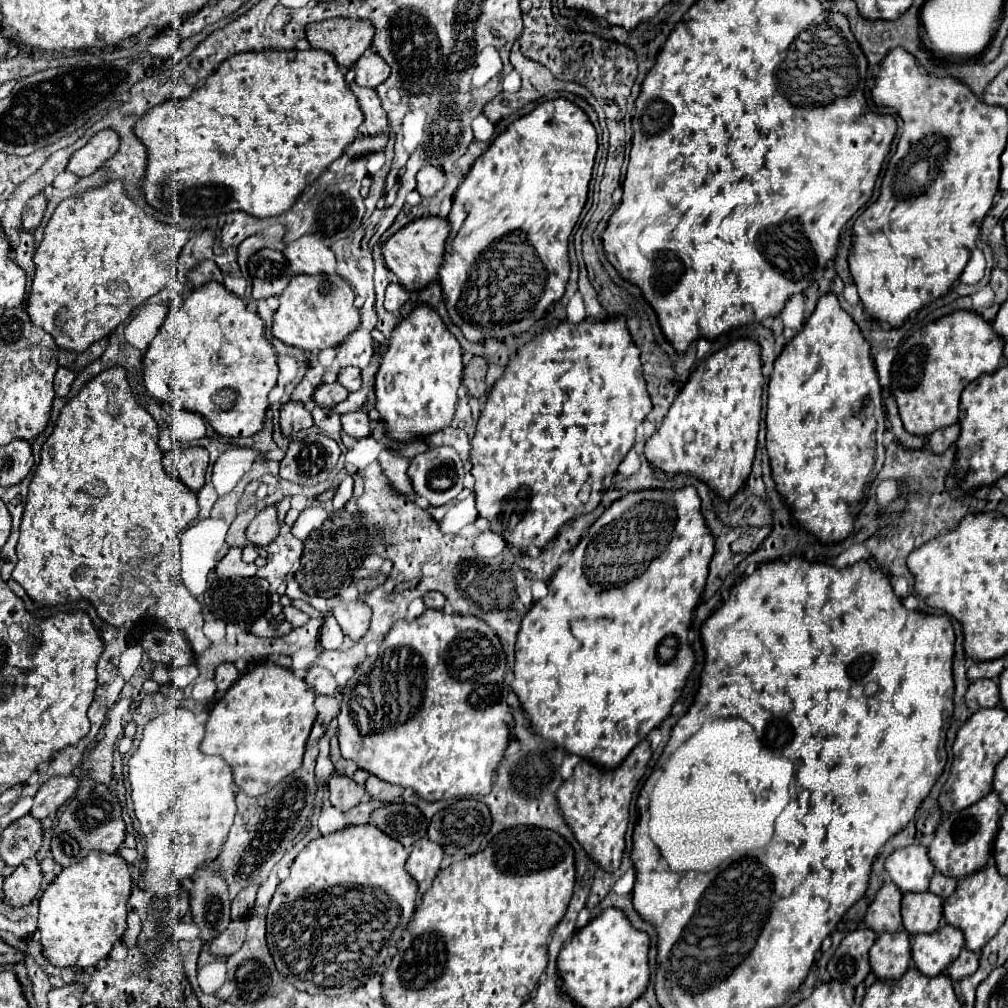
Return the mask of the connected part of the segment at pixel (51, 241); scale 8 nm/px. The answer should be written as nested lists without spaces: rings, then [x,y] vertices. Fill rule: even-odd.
[[[110,182],[88,192],[80,192],[62,200],[44,228],[44,238],[34,254],[34,282],[26,312],[34,326],[44,328],[58,348],[84,352],[94,342],[106,338],[118,324],[142,306],[150,296],[158,294],[170,278],[174,278],[174,262],[180,258],[188,234],[174,226],[164,226],[148,218],[122,190],[122,182]]]

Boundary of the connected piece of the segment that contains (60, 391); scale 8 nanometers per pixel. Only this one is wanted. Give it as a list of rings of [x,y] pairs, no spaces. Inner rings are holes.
[[[58,368],[56,376],[54,376],[54,390],[56,390],[58,398],[62,398],[62,396],[66,396],[70,392],[70,384],[74,382],[74,378],[76,378],[76,374],[72,370]]]

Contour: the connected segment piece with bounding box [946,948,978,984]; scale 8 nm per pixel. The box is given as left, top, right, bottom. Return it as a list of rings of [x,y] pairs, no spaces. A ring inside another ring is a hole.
[[[964,948],[964,950],[960,952],[960,956],[948,966],[946,974],[948,974],[950,980],[954,980],[954,984],[956,984],[956,982],[960,982],[962,978],[966,978],[966,976],[970,976],[972,972],[976,972],[976,968],[978,968],[978,954],[968,952],[968,950]]]

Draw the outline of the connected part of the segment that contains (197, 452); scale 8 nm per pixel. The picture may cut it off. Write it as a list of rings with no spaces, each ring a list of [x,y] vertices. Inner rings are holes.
[[[176,448],[164,454],[164,468],[168,474],[178,476],[190,490],[204,486],[204,474],[208,468],[208,450],[206,448]]]

